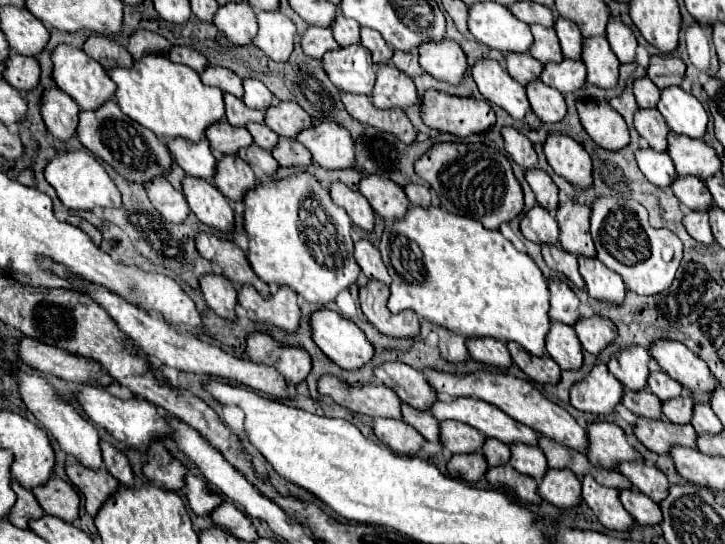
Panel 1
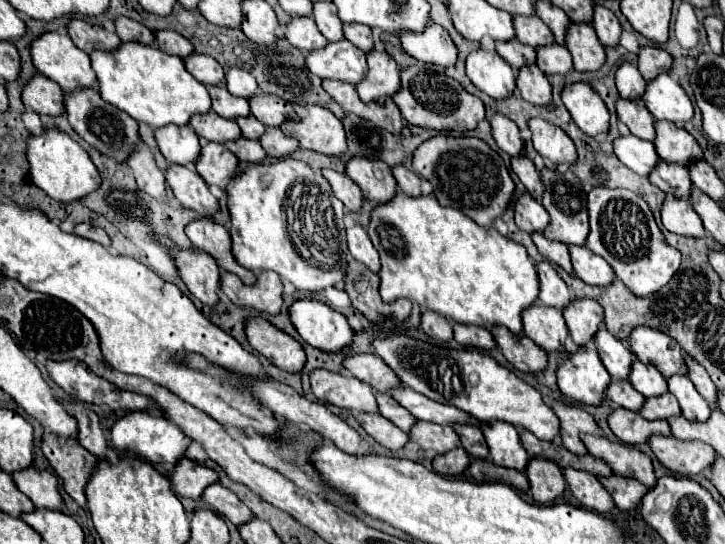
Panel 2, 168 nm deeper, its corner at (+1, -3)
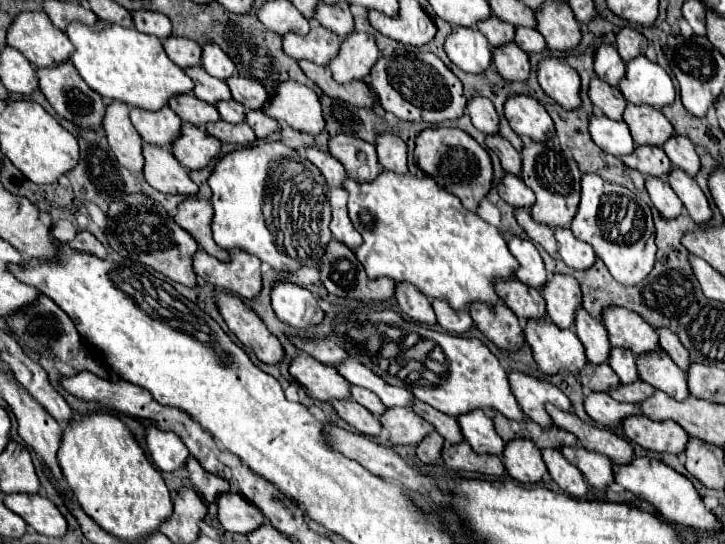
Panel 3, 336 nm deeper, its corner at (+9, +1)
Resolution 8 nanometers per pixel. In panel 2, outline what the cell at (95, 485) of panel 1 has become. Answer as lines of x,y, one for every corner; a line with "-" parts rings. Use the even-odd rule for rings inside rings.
44,433
42,451
54,471
62,477
66,493
86,509
88,501
84,495
84,485
88,485
92,471
96,471
96,457
80,447
78,441
60,439
52,433

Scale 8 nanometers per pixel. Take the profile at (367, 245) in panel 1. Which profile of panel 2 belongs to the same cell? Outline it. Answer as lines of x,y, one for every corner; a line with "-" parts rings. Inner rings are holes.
352,225
348,229
348,249
350,255
366,265
372,273
380,273
380,259
378,251
372,247
372,241
368,239
368,233
360,225

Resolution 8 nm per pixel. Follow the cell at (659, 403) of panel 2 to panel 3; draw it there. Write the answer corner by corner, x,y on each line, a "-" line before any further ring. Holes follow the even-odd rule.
636,381
636,383
622,383
614,389
608,391
608,395
612,395
612,399
622,401
622,403
642,403
644,399
648,399
650,395
654,395
654,387
650,387
644,381

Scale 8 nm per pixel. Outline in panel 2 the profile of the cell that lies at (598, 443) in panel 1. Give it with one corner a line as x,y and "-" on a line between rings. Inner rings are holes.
554,403
552,409
560,419
560,429
562,429
560,437
562,437
564,447
576,455
586,455
588,451
586,451
580,435
590,433
590,435
600,437
600,427
594,421
594,417
588,415
586,411
582,411
580,407
564,405
564,403

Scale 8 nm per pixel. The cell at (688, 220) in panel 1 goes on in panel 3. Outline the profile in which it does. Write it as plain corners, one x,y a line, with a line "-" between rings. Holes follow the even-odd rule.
648,177
646,179
646,191
654,203
654,207
660,211
664,219
674,219
682,213
682,203
678,195
672,191
672,187
662,181
660,177

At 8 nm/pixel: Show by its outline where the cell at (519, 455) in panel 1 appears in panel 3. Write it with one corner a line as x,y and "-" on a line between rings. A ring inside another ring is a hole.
468,411
464,415
458,415
458,425
460,425
460,433
464,437
466,443
470,443
470,447
476,453
490,453
490,455
502,455
504,451
504,441
500,439
500,435
494,431
494,423
492,419
482,411

